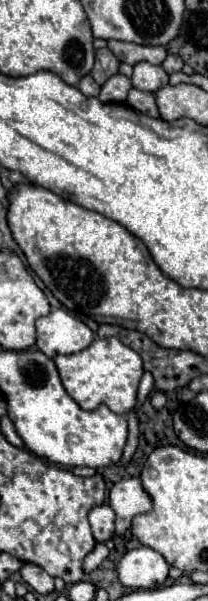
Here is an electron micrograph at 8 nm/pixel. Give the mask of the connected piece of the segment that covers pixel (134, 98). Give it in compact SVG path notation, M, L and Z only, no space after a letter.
M131 90L129 96L127 96L127 104L151 118L159 118L159 110L157 110L157 104L155 104L155 94L151 92L143 92L143 90Z

